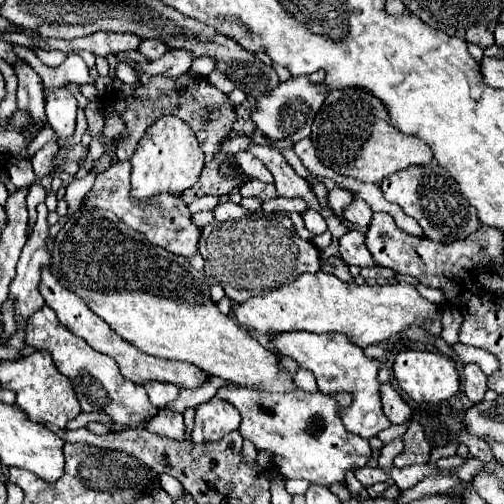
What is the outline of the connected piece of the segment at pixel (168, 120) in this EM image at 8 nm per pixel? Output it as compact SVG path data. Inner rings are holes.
M166 115L154 121L150 129L146 129L144 137L138 141L138 147L130 163L132 163L130 173L132 197L136 201L142 201L164 191L180 195L184 189L192 187L198 181L200 171L204 167L204 153L198 145L198 139L194 137L194 131L178 117Z

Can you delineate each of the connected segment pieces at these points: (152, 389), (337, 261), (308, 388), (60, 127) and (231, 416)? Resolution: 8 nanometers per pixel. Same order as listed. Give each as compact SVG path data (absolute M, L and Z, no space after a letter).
M148 381L144 383L144 389L148 393L148 399L154 407L166 407L170 401L174 401L178 397L180 389L174 389L174 385L170 383L162 383L162 381Z
M328 257L328 259L324 259L320 271L330 273L330 275L336 275L338 279L342 279L342 281L346 281L346 283L354 281L354 277L352 277L350 271L348 271L348 265L346 265L340 257Z
M302 367L298 368L298 371L294 377L295 383L306 392L315 392L318 390L316 379L313 373Z
M64 87L46 93L46 117L58 139L68 139L76 131L76 99Z
M214 397L206 405L196 409L196 423L192 431L194 443L220 441L226 433L236 431L240 425L240 413L230 403Z

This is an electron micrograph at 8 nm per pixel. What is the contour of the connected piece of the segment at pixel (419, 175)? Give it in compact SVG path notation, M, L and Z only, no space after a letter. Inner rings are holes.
M420 165L402 169L382 181L382 193L390 203L396 203L402 207L402 211L410 217L414 217L424 235L432 241L440 243L452 243L452 241L464 241L470 233L474 233L480 227L480 219L470 207L468 199L462 195L458 183L454 177L440 165Z

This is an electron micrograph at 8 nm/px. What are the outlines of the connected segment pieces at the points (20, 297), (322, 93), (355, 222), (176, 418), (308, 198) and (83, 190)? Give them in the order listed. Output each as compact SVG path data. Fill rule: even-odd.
M44 203L38 205L38 219L32 227L32 233L28 237L26 247L22 249L20 261L16 265L18 275L10 283L10 297L16 299L16 313L22 317L30 317L34 311L44 307L44 299L38 291L40 283L40 271L44 267L50 267L50 251L48 251L48 209Z
M324 71L312 73L310 77L292 77L284 83L280 83L276 89L272 89L270 93L266 93L266 97L256 101L256 107L250 115L252 123L256 125L258 131L264 133L264 137L280 141L280 139L290 139L290 141L300 141L310 137L310 127L312 121L316 117L316 111L322 107L324 97L326 97L326 89L320 85L320 81L324 79Z
M354 199L354 203L346 207L344 217L352 227L368 227L368 223L372 219L372 209L368 207L366 201Z
M160 411L154 419L148 421L146 429L158 433L160 437L170 437L174 441L184 439L184 417L174 411Z
M250 145L246 149L248 153L252 153L254 157L258 157L274 175L274 185L276 185L276 193L278 197L302 197L312 209L320 211L320 203L316 199L316 195L312 193L310 185L306 179L302 179L300 175L296 175L296 171L286 163L286 159L272 147L262 147L262 145Z
M90 171L84 179L76 179L66 187L66 203L68 203L68 213L59 218L58 223L64 225L72 217L74 211L78 211L78 207L82 205L82 199L86 197L88 189L94 185L96 179L96 171Z

